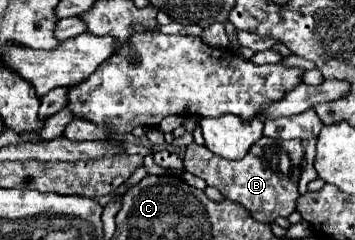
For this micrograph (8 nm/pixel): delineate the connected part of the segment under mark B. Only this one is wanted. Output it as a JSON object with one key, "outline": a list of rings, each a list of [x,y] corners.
{"outline":[[[261,138],[253,144],[249,154],[243,160],[225,160],[217,154],[211,154],[209,148],[191,144],[185,152],[185,170],[203,178],[207,186],[215,186],[227,200],[239,202],[241,206],[249,208],[249,214],[259,222],[271,224],[277,216],[287,218],[295,210],[295,202],[299,198],[299,176],[301,176],[301,160],[305,156],[303,142],[297,140],[273,140]]]}

